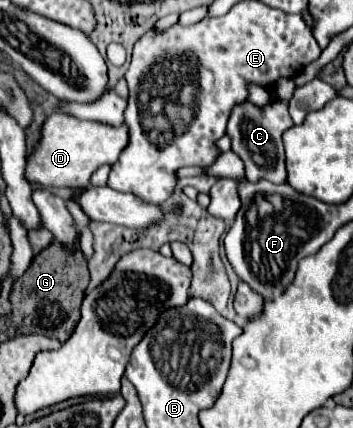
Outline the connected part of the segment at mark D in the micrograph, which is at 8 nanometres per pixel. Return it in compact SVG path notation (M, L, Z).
M53 113L47 117L43 131L41 131L41 141L35 147L35 153L27 159L27 173L29 181L33 185L41 187L87 187L91 175L101 167L101 165L111 165L117 161L119 153L127 147L129 143L129 129L127 125L107 125L107 123L97 123L97 121L83 121L73 115L61 115Z

